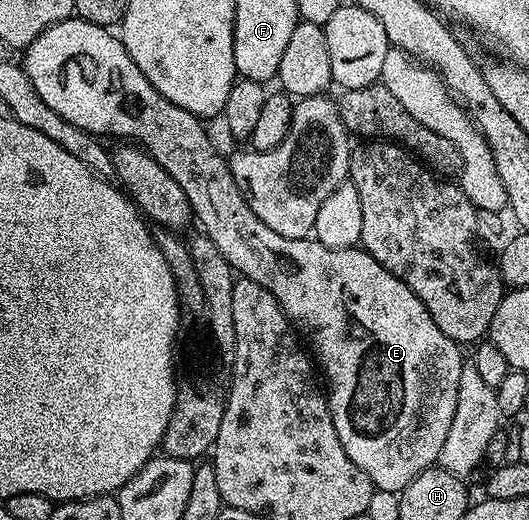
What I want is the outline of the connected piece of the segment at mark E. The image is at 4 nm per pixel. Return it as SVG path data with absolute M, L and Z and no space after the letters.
M78 18L57 22L53 26L49 26L49 30L45 30L39 35L22 53L23 73L29 78L29 82L33 82L33 90L37 90L37 94L41 94L41 102L45 102L45 106L50 106L52 110L57 110L57 114L61 114L61 118L65 118L65 122L73 122L73 126L81 126L81 130L91 132L100 138L123 136L119 138L146 148L150 156L157 158L157 162L161 162L162 168L177 181L177 186L181 186L181 190L185 190L185 198L189 198L189 206L194 219L197 224L199 220L200 226L203 227L200 229L211 239L213 246L217 246L217 250L221 250L225 262L229 262L229 266L242 279L257 282L257 286L265 286L265 290L269 290L269 294L273 294L273 298L279 300L279 305L283 307L283 313L287 315L288 321L294 327L296 324L307 335L306 343L309 348L309 343L311 343L310 351L313 353L322 375L323 372L327 375L325 388L329 393L333 426L337 426L337 438L341 438L341 442L345 446L345 454L349 454L349 458L353 458L353 462L357 462L357 466L361 466L361 470L365 470L365 474L369 474L369 478L376 488L390 492L402 492L409 482L413 482L413 478L417 478L425 469L432 467L441 454L441 446L444 445L445 436L449 431L449 426L452 425L454 411L457 407L458 382L465 365L465 356L459 353L462 352L460 345L445 334L441 334L437 322L433 322L433 318L429 318L429 310L425 310L425 306L419 301L417 294L413 294L413 290L409 290L409 286L405 286L405 282L401 282L396 276L389 274L389 270L385 270L385 266L381 266L381 262L377 262L368 252L364 252L362 247L333 250L329 246L321 246L321 242L314 238L306 240L281 238L281 234L277 234L277 230L269 230L269 226L265 226L265 222L261 222L261 218L257 218L257 214L253 214L253 210L241 194L237 182L233 182L228 157L222 156L215 149L210 134L203 129L204 121L200 117L189 114L189 110L181 110L181 106L173 106L173 102L169 102L169 98L161 95L153 86L153 82L149 82L149 78L145 78L145 74L141 74L137 62L133 62L133 58L129 58L129 50L125 50L122 39L116 33L114 36L113 33L114 31L103 28L99 24Z

